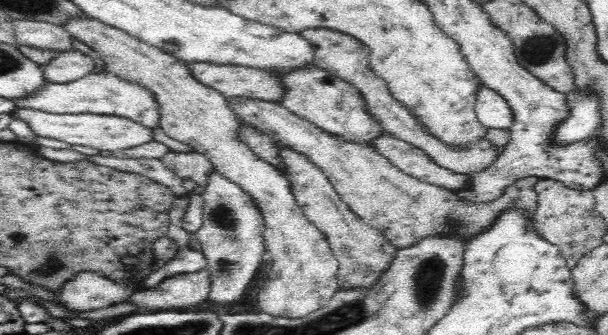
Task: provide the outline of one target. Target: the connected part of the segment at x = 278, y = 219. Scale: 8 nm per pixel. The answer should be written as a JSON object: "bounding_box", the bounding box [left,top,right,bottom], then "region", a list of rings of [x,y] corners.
{"bounding_box":[64,18,339,319],"region":[[[69,18],[64,23],[64,28],[81,43],[85,43],[104,60],[104,71],[114,73],[121,79],[129,83],[136,83],[145,89],[152,91],[155,101],[159,106],[160,120],[159,127],[173,139],[191,145],[193,151],[205,155],[215,170],[220,171],[226,179],[237,183],[257,204],[265,221],[264,244],[268,258],[273,262],[271,271],[259,295],[257,295],[257,305],[259,311],[274,315],[275,317],[289,317],[291,319],[301,319],[305,315],[313,313],[329,305],[329,302],[339,291],[338,286],[338,259],[332,254],[331,246],[321,232],[304,215],[304,212],[297,204],[297,200],[292,193],[291,183],[287,177],[283,176],[273,165],[259,159],[246,143],[243,143],[238,136],[239,120],[234,111],[229,107],[228,98],[220,91],[207,87],[190,73],[188,62],[177,59],[174,55],[165,53],[163,50],[153,47],[132,35],[125,33],[117,27],[113,27],[93,18]]]}

